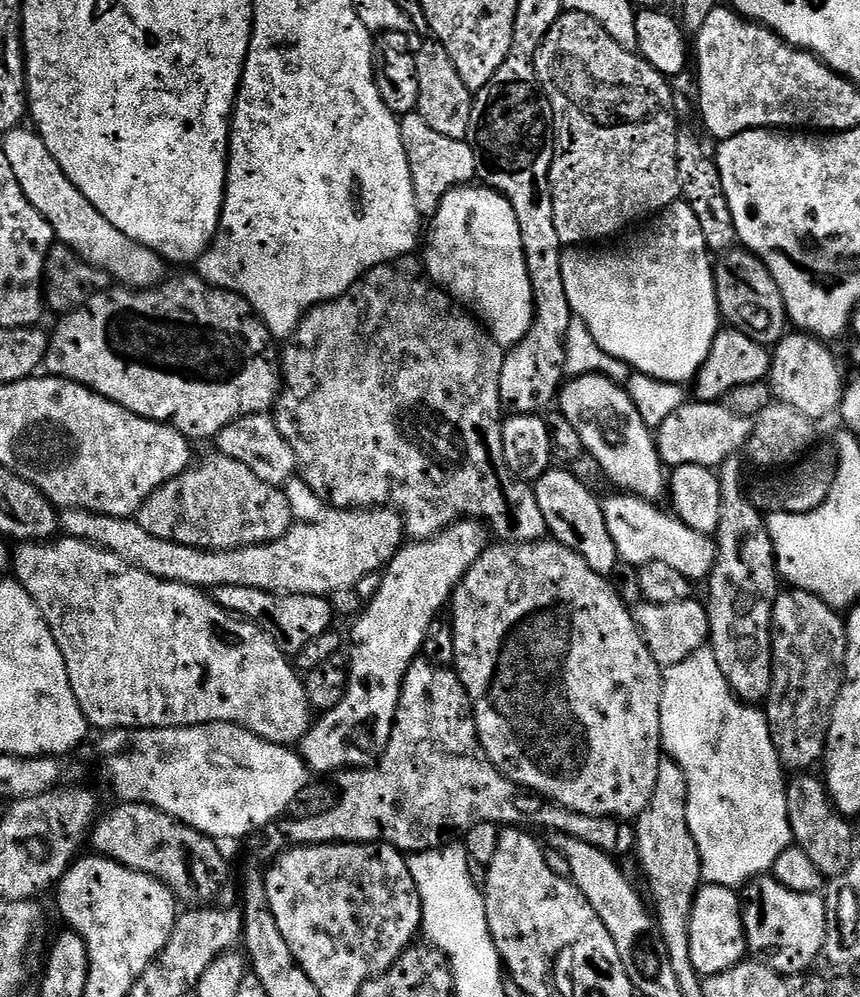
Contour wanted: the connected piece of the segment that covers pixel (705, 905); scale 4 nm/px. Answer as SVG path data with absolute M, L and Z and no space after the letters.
M704 884L691 903L687 931L692 935L688 938L688 957L700 978L722 974L745 959L748 939L744 937L742 900L736 895L733 889L723 888L721 884Z

